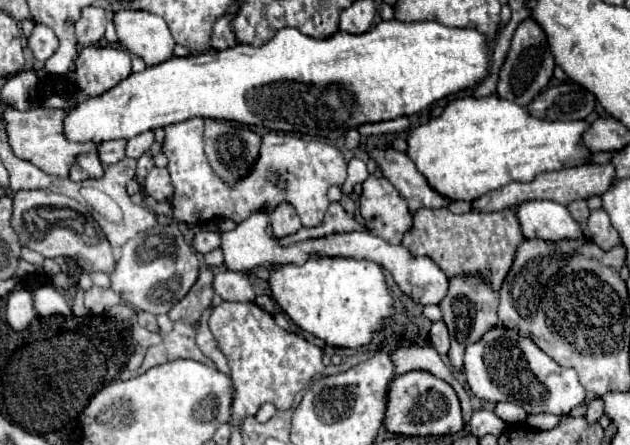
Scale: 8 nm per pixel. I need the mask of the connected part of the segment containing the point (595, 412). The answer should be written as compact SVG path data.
M591 399L589 407L587 407L587 423L597 423L603 417L603 401L601 399Z

